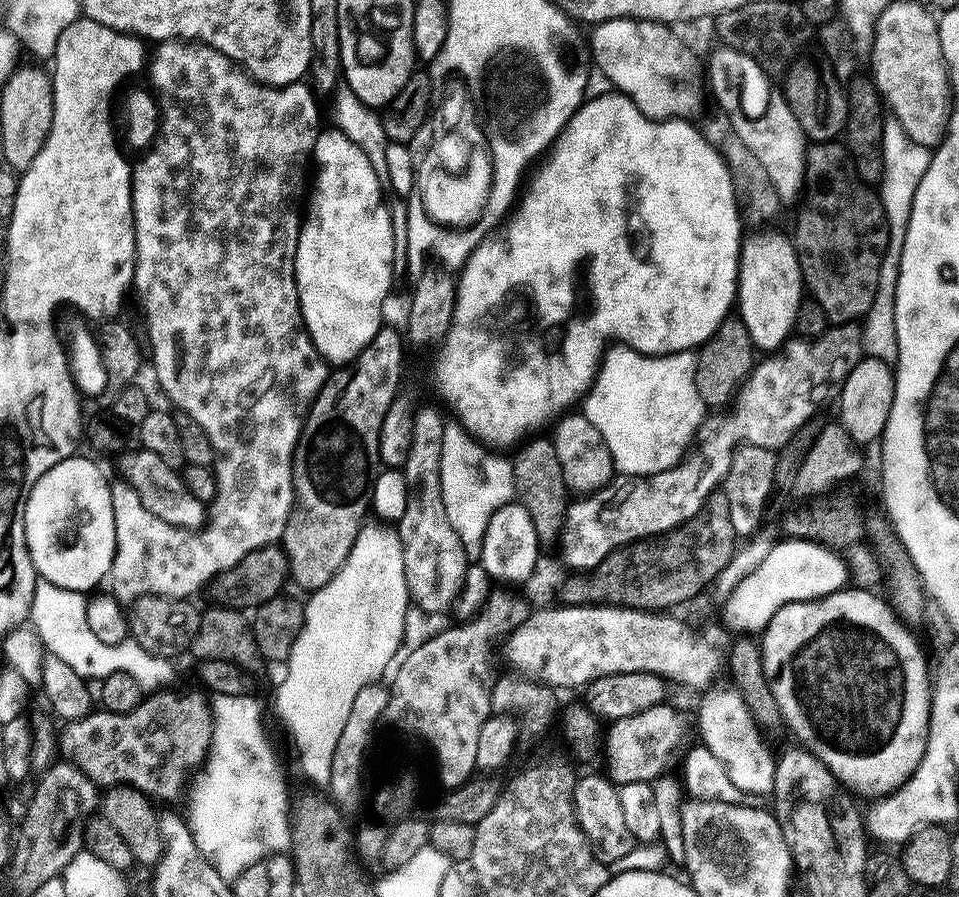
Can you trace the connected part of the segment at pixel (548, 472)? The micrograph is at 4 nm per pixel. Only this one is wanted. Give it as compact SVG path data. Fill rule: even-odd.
M540 438L529 439L519 449L521 452L517 454L512 464L512 476L516 480L515 495L518 502L529 511L537 534L537 542L540 546L546 546L561 539L564 522L568 518L570 493L562 478L562 466L558 462L555 443L551 439L536 439Z

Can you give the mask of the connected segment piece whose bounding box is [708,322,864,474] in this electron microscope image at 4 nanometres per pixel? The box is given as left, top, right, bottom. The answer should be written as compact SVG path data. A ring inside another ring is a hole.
M856 322L828 326L812 339L789 338L775 354L765 355L764 361L761 364L759 361L739 385L728 421L716 428L716 441L708 448L710 455L720 456L714 460L715 471L720 474L728 471L732 461L729 453L739 442L773 450L783 448L803 424L815 417L812 415L819 410L820 404L839 397L845 378L863 356L862 328Z

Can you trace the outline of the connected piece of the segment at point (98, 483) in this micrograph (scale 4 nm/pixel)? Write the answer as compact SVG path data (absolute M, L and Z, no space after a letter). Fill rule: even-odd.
M83 454L70 457L70 486L66 486L66 490L68 490L66 500L70 500L70 510L72 510L72 504L80 506L80 510L82 508L86 512L90 510L90 526L86 526L84 546L80 546L76 552L58 552L58 548L54 544L56 532L52 532L52 528L56 526L54 522L58 518L62 518L62 516L54 516L54 514L60 514L64 510L62 508L60 510L50 508L52 502L58 500L58 496L56 496L56 486L52 488L46 474L42 474L42 478L38 478L38 482L32 487L28 495L26 510L24 511L24 533L37 577L40 580L48 580L57 587L84 594L88 592L87 588L94 587L103 576L105 579L112 571L112 559L116 549L112 490L110 480L104 477L103 470L94 461L87 460ZM42 506L46 506L46 510L40 510Z

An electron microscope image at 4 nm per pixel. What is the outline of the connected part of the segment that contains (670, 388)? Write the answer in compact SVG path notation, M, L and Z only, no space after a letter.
M612 346L600 361L600 371L583 397L582 415L602 434L617 473L625 476L652 476L675 468L685 459L684 451L700 420L692 416L698 405L696 395L696 352L672 352L668 356L643 356L633 348Z

